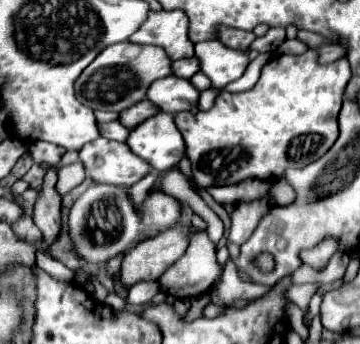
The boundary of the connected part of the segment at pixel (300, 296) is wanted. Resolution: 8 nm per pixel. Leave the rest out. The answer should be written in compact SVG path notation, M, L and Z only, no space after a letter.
M307 283L302 285L291 285L286 292L286 296L295 303L304 314L304 317L308 312L308 305L311 296L316 293L318 285L316 283Z

